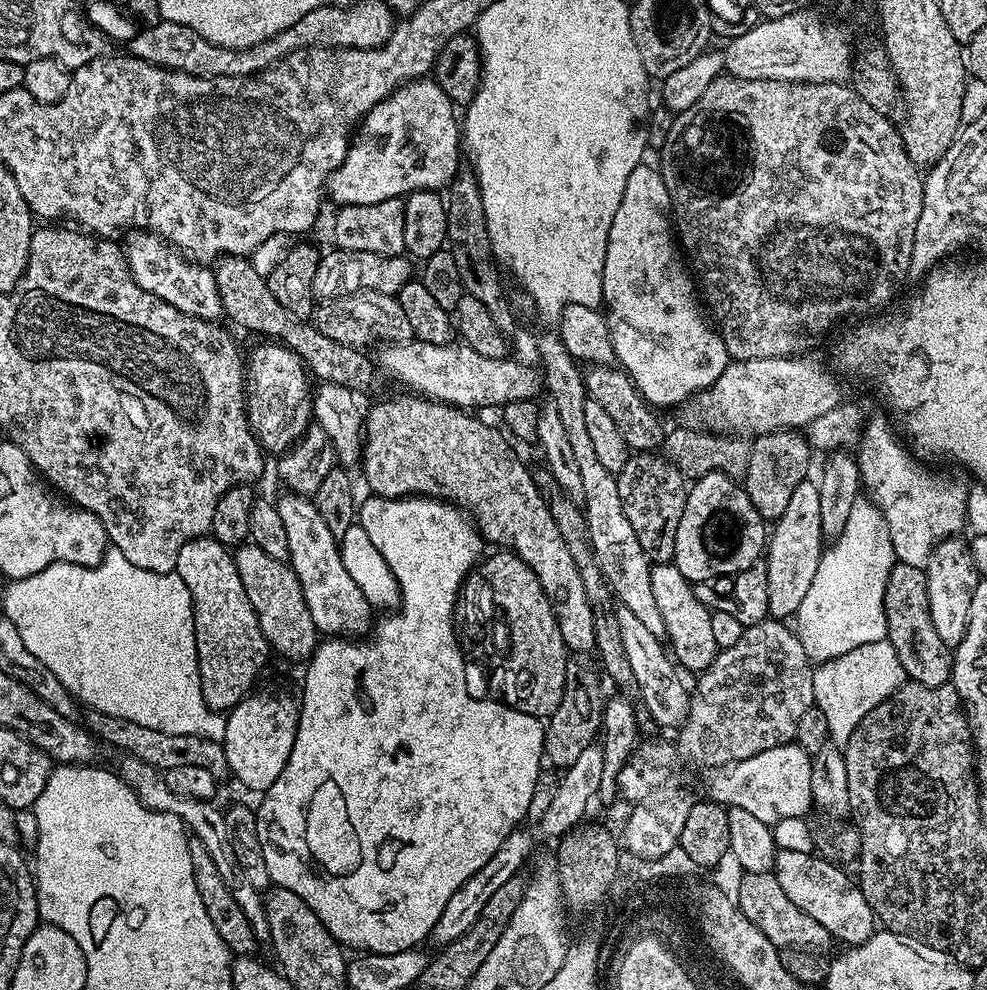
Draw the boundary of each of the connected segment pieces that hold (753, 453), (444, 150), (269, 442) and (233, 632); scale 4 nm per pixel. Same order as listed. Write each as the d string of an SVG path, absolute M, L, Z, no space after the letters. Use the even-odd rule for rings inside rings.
M781 430L779 432L767 432L764 436L757 436L750 444L750 466L746 466L746 474L742 481L750 502L754 502L754 510L758 510L760 517L766 522L775 522L782 518L786 511L786 505L794 495L794 489L798 482L802 482L808 475L808 459L814 455L807 439L799 431Z
M421 78L401 84L385 100L375 104L357 127L342 166L338 166L338 170L334 170L332 177L328 179L326 192L330 200L333 200L336 206L345 204L366 206L387 200L398 200L414 191L447 189L456 173L462 168L460 164L462 128L458 123L458 116L452 111L454 111L452 100L446 98L442 86L438 86L435 79Z
M279 342L260 343L264 344L246 358L245 408L261 449L278 456L299 441L312 423L312 385L307 368L291 348Z
M205 534L186 542L186 546L178 550L175 573L182 578L182 582L186 582L186 590L190 590L192 595L202 698L206 698L206 706L210 706L210 710L227 713L253 691L256 675L264 668L264 655L269 655L270 649L262 634L262 626L258 626L258 618L250 606L250 598L246 598L242 578L238 578L238 566L233 553L225 545L213 540L211 535Z

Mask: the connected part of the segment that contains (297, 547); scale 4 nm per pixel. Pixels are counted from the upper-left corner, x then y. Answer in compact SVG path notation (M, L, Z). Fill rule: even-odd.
M284 494L281 500L275 501L275 506L286 525L286 538L290 542L287 563L298 578L298 586L302 586L316 631L328 638L356 638L361 635L359 632L367 633L374 624L374 609L366 594L358 590L358 582L350 578L350 570L346 570L340 557L338 538L330 534L315 503L307 496Z

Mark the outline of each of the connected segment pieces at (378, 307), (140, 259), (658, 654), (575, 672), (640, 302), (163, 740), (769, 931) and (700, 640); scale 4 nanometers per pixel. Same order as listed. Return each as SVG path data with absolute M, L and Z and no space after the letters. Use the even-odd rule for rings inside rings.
M361 291L336 299L325 299L315 309L314 323L319 332L326 334L326 338L334 338L334 342L353 346L372 344L375 340L384 340L380 342L385 345L402 344L413 339L410 318L406 318L399 299L376 292Z
M132 230L127 236L128 241L123 241L122 244L124 256L128 259L128 268L132 271L134 282L138 282L142 290L154 293L162 298L162 302L170 302L170 306L194 318L216 322L224 316L222 298L218 294L216 276L211 267L189 260L167 240L162 240L151 232Z
M619 605L614 614L618 619L618 627L621 628L622 646L625 647L626 658L629 659L630 670L633 671L636 690L637 693L640 692L640 702L647 710L649 719L660 726L673 727L672 729L682 726L689 712L691 695L678 676L675 661L666 648L666 653L664 652L663 641L652 634L628 607Z
M588 658L569 659L566 666L566 686L558 710L547 717L544 724L544 754L553 769L563 770L574 766L582 750L593 747L601 735L606 693L600 689L601 673ZM596 667L596 668L595 668ZM597 672L597 673L596 673Z
M648 162L634 166L634 170L630 170L626 190L622 190L622 202L614 213L614 222L610 222L610 238L606 242L606 262L602 270L602 304L608 318L615 363L628 373L649 405L657 409L668 408L671 404L683 405L691 400L696 393L709 388L730 362L723 338L706 319L698 303L693 277L682 259L674 235L673 216L670 190L666 190L666 182L662 182L659 167L652 165L651 168Z
M92 710L87 714L89 716L86 728L93 737L101 741L104 739L110 747L121 748L121 753L146 762L161 773L174 770L174 766L202 766L202 770L210 770L210 774L214 774L218 782L229 779L229 768L221 741L198 738L198 734L189 732L164 732L160 728L138 726L138 722L130 722L121 716L111 716L109 712Z
M749 872L741 875L740 889L734 892L735 899L738 901L742 914L770 938L772 945L778 949L799 948L801 950L824 950L830 943L827 930L806 910L798 910L790 898L782 891L782 886L778 886L778 878L772 872Z
M675 563L653 565L650 586L653 587L653 597L661 611L667 641L670 640L672 644L675 661L681 669L686 668L693 674L703 673L720 651L711 630L713 611L696 598L693 583L685 578Z

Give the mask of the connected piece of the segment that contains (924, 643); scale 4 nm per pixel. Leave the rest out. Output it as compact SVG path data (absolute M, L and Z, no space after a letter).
M899 562L893 564L886 582L884 609L888 640L898 654L898 662L902 662L905 677L909 681L926 686L942 686L949 683L952 678L954 652L946 646L946 642L942 642L938 630L934 630L934 622L930 618L927 571Z

